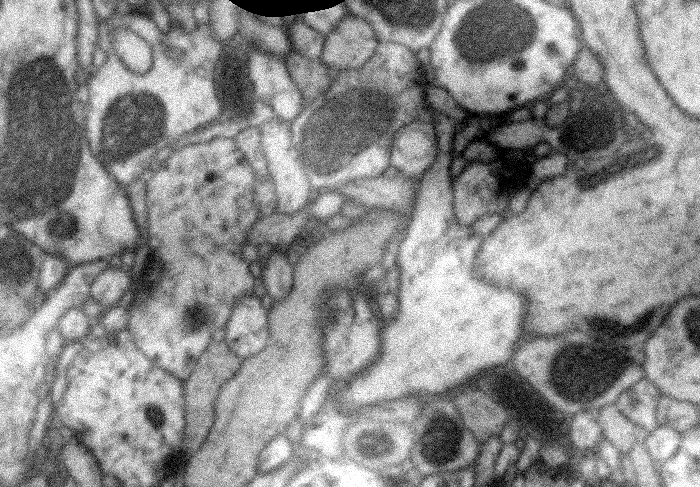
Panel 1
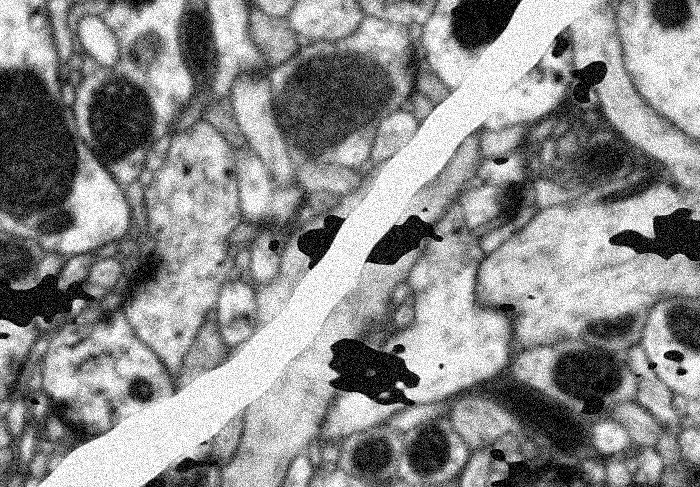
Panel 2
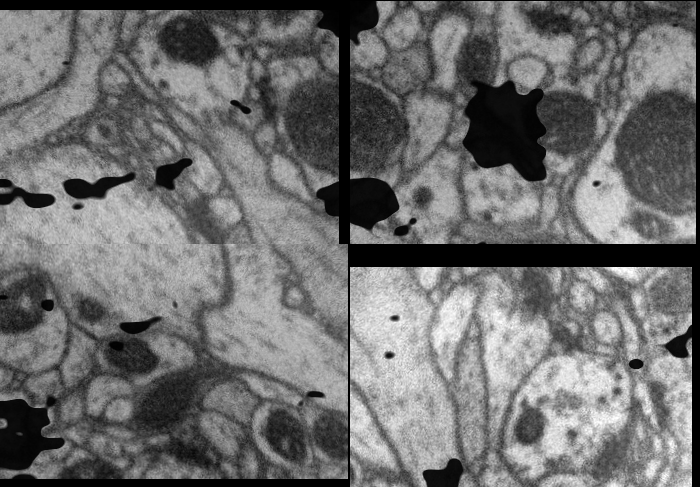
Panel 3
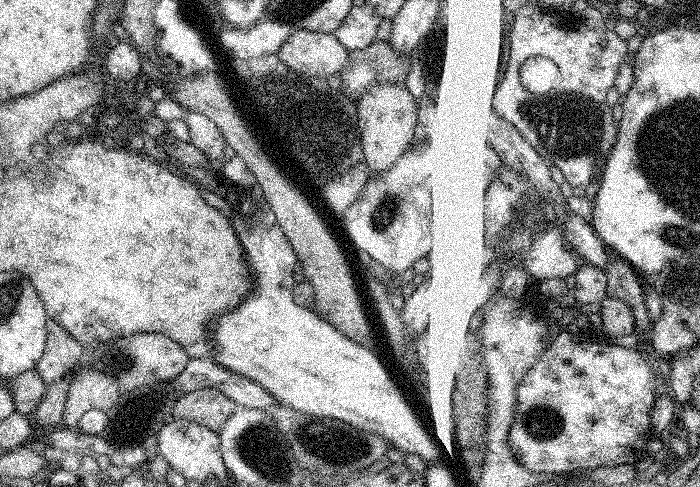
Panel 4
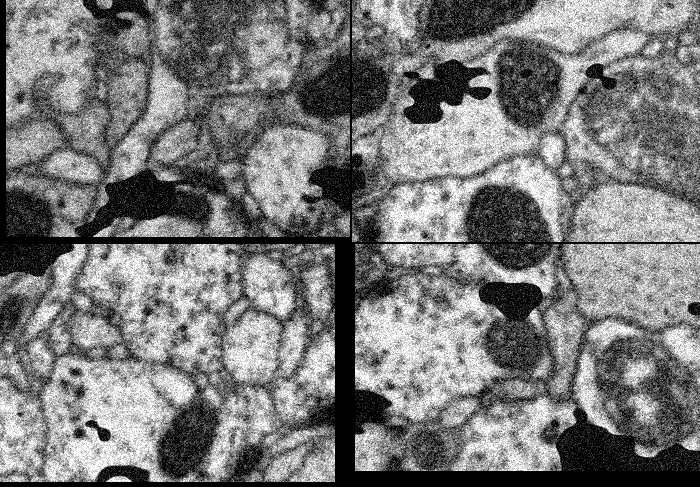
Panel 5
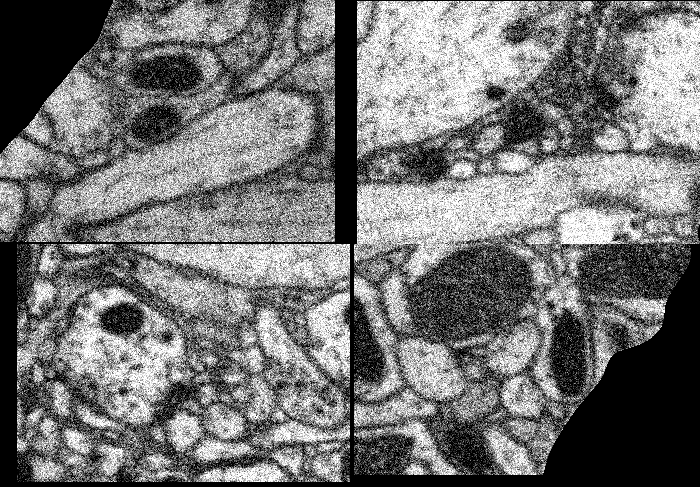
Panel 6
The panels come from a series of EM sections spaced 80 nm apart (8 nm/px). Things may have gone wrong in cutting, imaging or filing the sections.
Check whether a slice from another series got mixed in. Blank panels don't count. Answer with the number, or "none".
5

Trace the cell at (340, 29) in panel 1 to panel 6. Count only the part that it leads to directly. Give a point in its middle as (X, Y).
(510, 352)

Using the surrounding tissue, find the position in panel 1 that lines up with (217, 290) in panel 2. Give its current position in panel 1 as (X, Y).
(228, 298)

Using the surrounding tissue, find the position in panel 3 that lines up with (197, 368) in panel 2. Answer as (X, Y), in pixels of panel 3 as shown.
(474, 406)

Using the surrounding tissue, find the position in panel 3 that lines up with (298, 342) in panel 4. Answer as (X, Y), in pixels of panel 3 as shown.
(294, 339)

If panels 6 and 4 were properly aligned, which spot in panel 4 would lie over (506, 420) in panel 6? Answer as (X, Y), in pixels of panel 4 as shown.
(389, 24)

